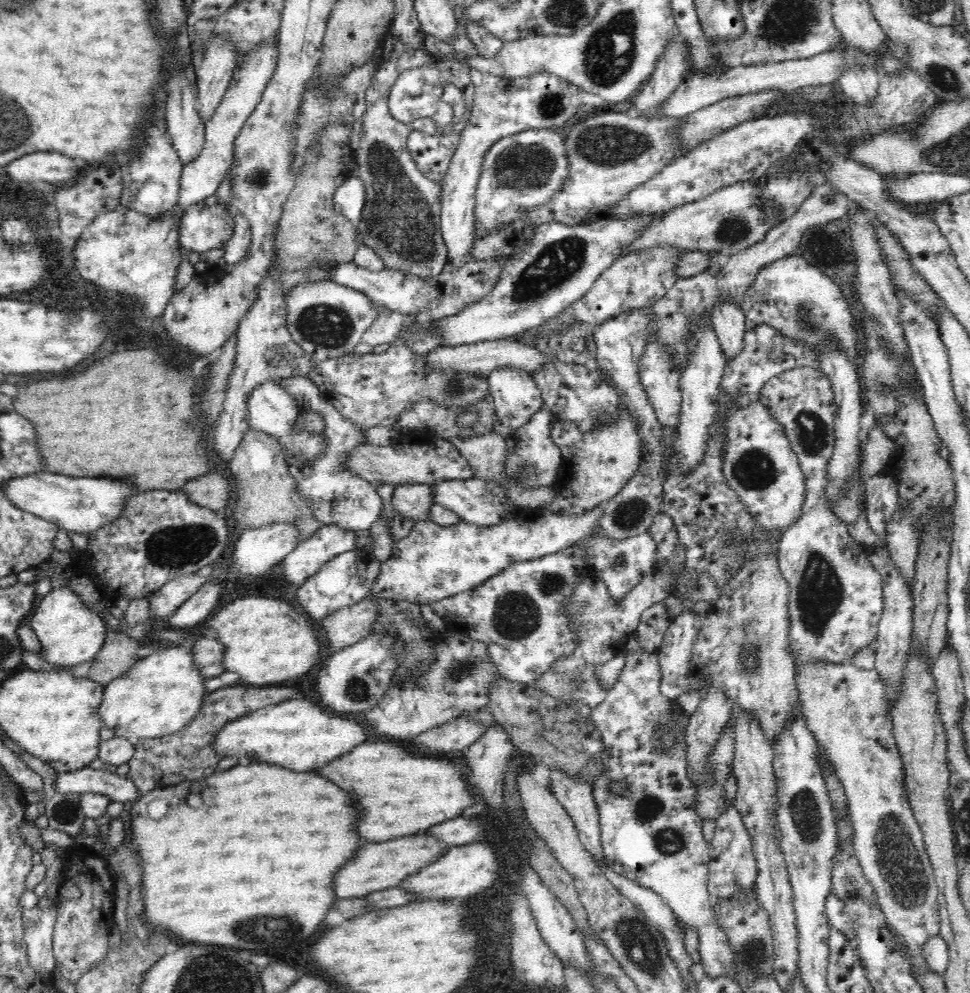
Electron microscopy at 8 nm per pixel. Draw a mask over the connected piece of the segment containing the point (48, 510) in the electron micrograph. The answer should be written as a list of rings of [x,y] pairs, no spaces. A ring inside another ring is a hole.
[[[38,472],[3,482],[3,493],[20,510],[56,523],[67,532],[88,534],[111,520],[115,521],[125,509],[125,500],[136,492],[129,482],[121,479],[70,478],[62,474]]]

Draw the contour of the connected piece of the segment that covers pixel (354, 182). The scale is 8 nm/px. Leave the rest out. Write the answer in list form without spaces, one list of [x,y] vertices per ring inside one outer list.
[[[352,176],[344,181],[334,196],[334,203],[341,213],[353,222],[355,228],[360,224],[364,204],[366,204],[366,189],[358,177]]]

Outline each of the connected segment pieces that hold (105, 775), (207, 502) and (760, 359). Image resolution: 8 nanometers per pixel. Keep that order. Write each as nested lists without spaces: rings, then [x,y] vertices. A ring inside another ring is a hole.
[[[89,766],[75,771],[59,772],[55,778],[55,789],[62,794],[103,794],[119,803],[135,803],[142,796],[135,782],[129,778]]]
[[[208,472],[186,481],[182,492],[186,492],[192,502],[210,510],[226,510],[230,504],[230,478],[219,475],[217,472]]]
[[[760,323],[755,328],[745,330],[742,350],[737,355],[727,359],[721,386],[723,390],[733,394],[733,396],[740,392],[755,398],[760,394],[766,382],[775,380],[784,371],[798,367],[821,369],[816,351],[804,343],[796,341],[796,339],[782,335],[770,326],[770,323]]]

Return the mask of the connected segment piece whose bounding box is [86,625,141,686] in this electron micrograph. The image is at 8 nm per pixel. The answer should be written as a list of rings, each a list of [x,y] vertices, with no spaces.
[[[106,625],[106,640],[104,646],[97,656],[91,660],[90,670],[86,674],[86,679],[106,686],[110,681],[120,678],[126,674],[134,663],[141,657],[136,655],[140,648],[132,638],[126,633],[115,632]]]

